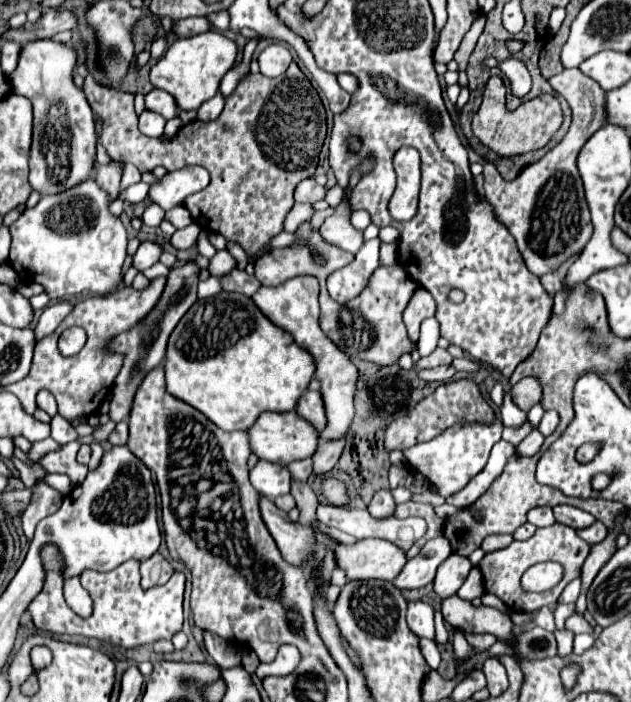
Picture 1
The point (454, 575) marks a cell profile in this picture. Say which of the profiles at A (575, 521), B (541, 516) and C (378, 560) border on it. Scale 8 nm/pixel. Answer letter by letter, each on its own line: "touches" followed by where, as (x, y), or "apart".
A: apart
B: apart
C: apart

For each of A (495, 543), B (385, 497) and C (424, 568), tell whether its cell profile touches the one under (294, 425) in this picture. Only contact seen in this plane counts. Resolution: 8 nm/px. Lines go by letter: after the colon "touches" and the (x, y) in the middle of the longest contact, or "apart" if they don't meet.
A: apart
B: apart
C: apart

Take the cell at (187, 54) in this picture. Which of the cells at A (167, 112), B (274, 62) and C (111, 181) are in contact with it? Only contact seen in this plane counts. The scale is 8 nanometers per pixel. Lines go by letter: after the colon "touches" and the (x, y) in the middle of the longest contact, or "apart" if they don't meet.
A: touches (169, 94)
B: apart
C: apart

